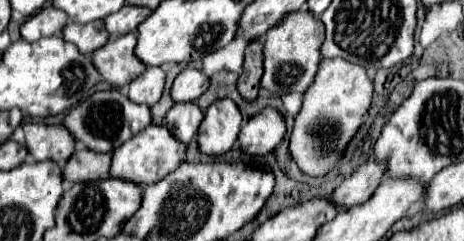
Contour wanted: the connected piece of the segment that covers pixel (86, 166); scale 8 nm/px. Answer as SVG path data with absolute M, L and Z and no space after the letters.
M81 146L69 158L67 166L63 168L63 174L65 174L65 180L77 180L77 182L99 180L109 176L109 162L111 162L111 152L97 154Z

